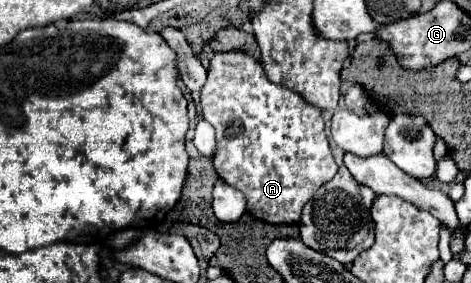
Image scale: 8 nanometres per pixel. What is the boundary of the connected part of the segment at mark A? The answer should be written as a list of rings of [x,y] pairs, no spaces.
[[[243,51],[215,53],[207,69],[207,81],[199,91],[201,115],[215,127],[217,149],[213,167],[217,175],[231,187],[239,189],[247,199],[247,211],[267,223],[297,223],[303,205],[313,193],[337,173],[329,141],[325,135],[325,119],[319,109],[307,105],[293,89],[269,81],[263,65]]]

